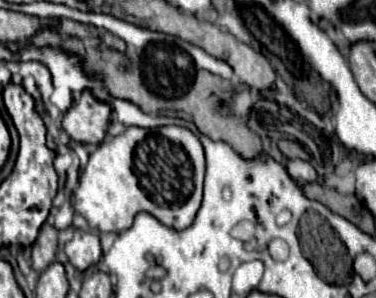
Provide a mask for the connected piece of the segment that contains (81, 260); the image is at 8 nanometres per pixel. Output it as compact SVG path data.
M74 229L74 237L66 243L64 251L78 271L86 271L90 265L96 265L102 259L100 237L82 229Z

